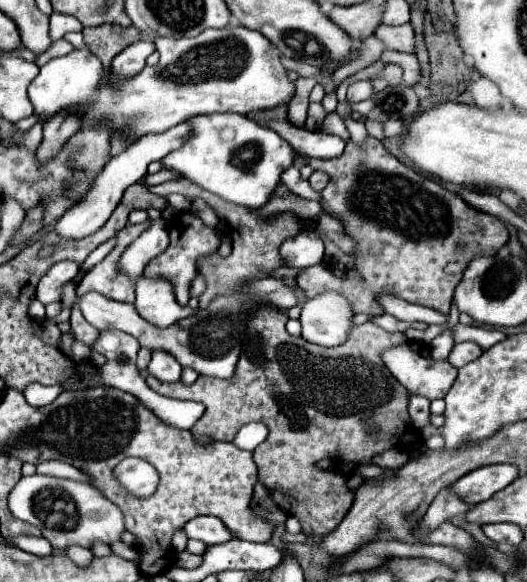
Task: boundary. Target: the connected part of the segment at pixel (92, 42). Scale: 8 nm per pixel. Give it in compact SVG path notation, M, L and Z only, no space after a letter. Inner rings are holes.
M116 24L84 28L82 34L84 34L84 42L86 42L88 50L102 60L102 66L106 70L110 70L114 56L118 56L118 52L122 52L122 48L128 48L130 44L134 44L136 40L142 38L142 32L138 32L138 28L134 28L134 26L122 28Z

